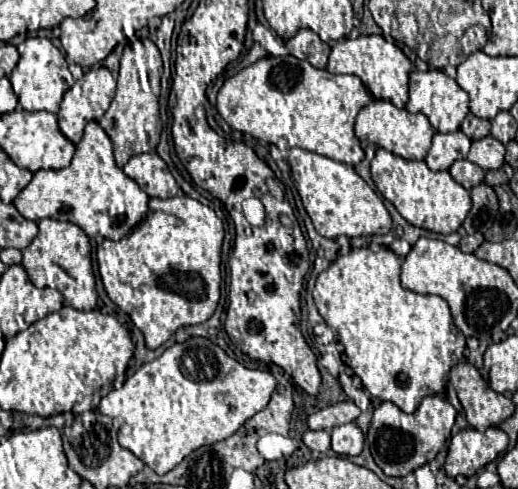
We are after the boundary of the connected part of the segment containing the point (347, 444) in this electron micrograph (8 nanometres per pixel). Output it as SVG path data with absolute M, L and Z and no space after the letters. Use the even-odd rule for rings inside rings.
M350 422L332 428L332 450L340 456L358 456L364 448L362 430Z

